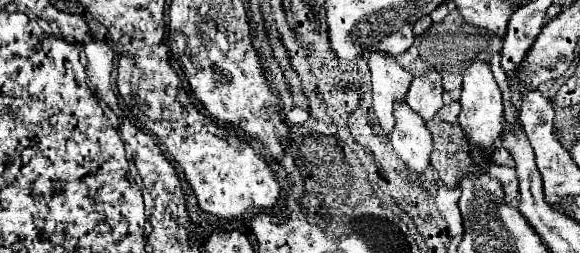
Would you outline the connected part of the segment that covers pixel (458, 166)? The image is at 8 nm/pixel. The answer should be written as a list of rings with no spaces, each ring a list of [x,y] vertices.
[[[460,103],[444,105],[430,123],[426,123],[428,131],[432,133],[434,147],[430,155],[430,163],[440,173],[440,179],[448,187],[456,187],[460,179],[472,171],[478,171],[480,167],[474,165],[468,139],[458,125],[458,113]]]

